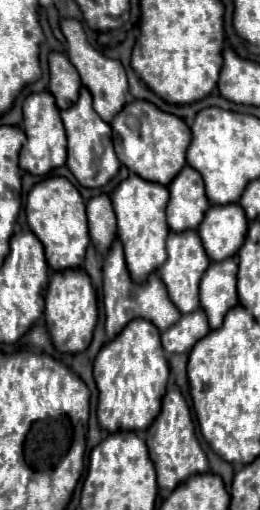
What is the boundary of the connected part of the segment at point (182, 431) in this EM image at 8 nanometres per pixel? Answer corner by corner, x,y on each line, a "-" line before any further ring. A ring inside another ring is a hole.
176,384
168,386
168,392
162,400
162,410
158,418
146,430
146,444
150,450
150,458
154,460
154,466
156,466
160,488
174,490
188,476
198,474
198,472
208,472
208,458
196,438
196,428
192,422
190,408

